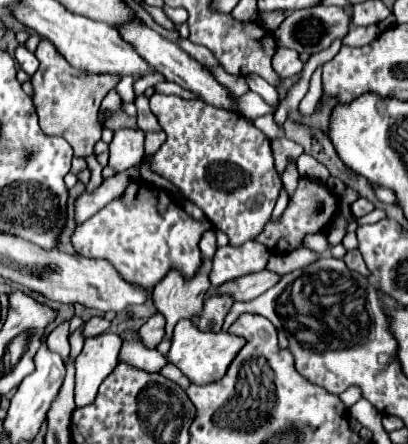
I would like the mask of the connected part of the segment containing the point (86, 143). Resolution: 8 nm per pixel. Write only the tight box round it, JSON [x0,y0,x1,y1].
[30,39,120,157]

